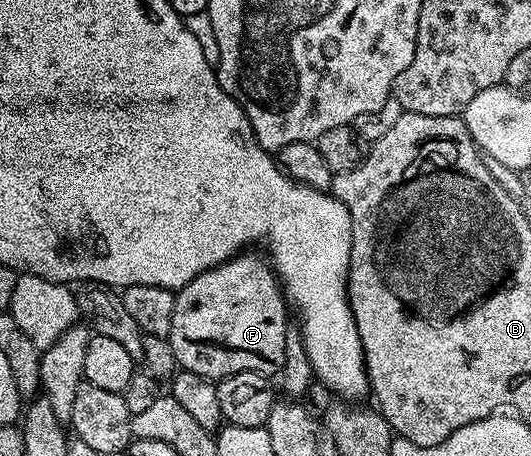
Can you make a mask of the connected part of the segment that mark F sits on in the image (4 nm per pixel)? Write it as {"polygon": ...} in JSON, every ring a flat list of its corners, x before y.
{"polygon":[[240,253,228,263,217,265,180,287,173,305,173,329,169,336,175,362,182,370,218,381,246,371,271,377,282,372,285,365,285,337,289,330,289,304,282,286,268,260,262,254]]}

